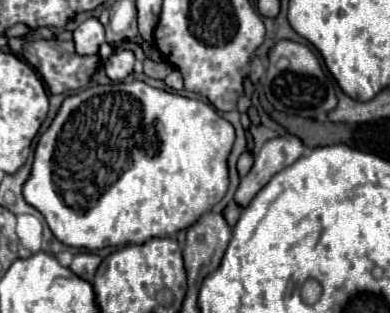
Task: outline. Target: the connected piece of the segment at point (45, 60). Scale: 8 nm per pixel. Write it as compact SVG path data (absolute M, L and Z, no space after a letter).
M57 40L27 42L23 48L23 58L27 64L31 64L39 72L39 76L43 78L51 94L63 94L69 90L85 88L91 80L91 74L99 66L99 56L79 56L75 52L73 42L57 42Z

